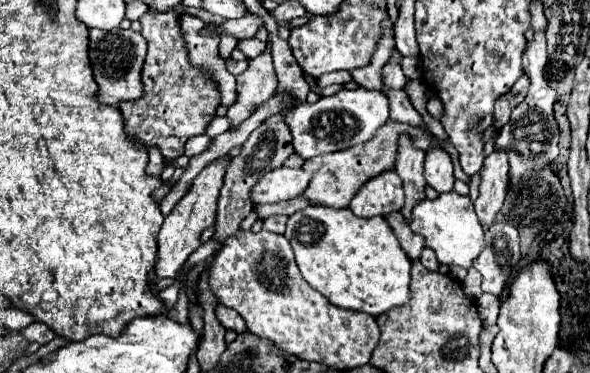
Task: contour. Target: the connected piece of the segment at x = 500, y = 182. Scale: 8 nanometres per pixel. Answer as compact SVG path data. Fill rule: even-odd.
M492 152L484 160L480 196L474 202L476 216L482 226L492 226L496 214L502 210L506 192L508 192L508 156L504 152Z

